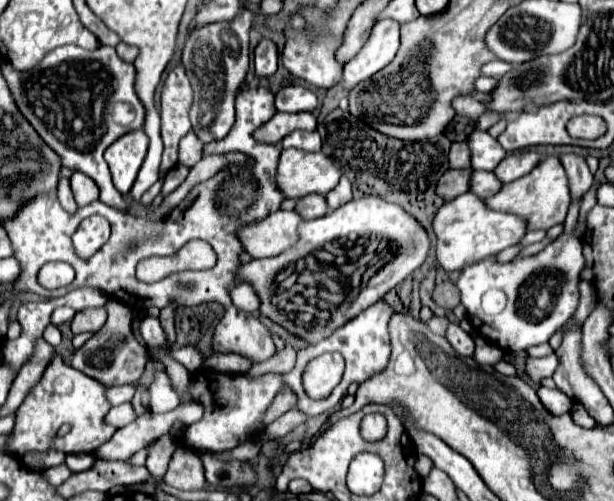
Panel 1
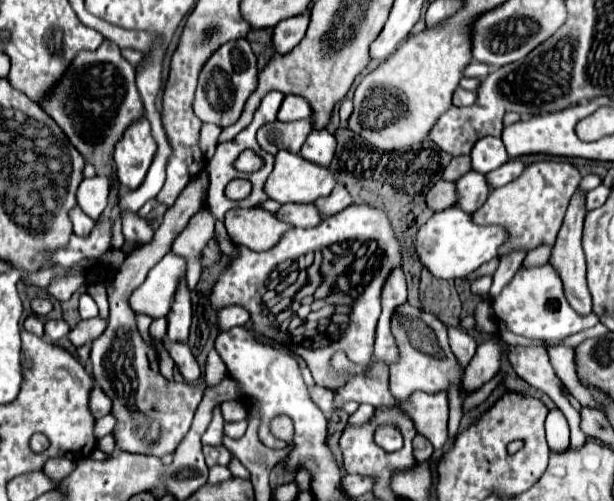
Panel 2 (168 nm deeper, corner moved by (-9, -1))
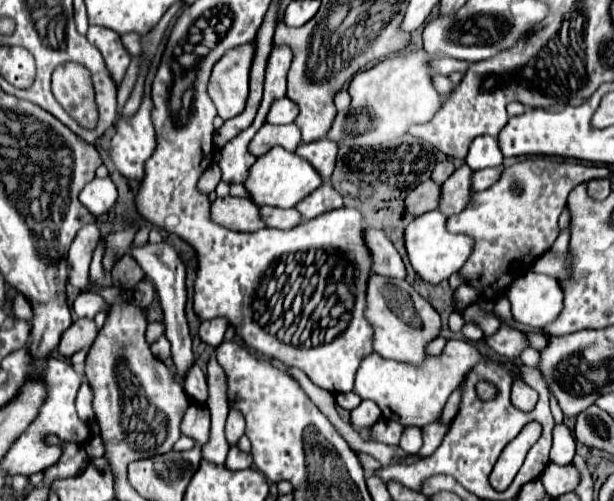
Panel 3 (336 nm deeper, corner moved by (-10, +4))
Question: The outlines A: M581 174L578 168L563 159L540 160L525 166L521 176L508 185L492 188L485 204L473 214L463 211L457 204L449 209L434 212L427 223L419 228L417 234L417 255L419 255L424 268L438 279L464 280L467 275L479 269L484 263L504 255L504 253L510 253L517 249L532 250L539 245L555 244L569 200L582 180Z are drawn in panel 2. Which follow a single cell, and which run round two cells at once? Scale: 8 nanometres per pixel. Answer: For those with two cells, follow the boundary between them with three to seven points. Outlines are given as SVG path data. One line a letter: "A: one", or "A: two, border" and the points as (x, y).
A: two, border (472, 214), (475, 222), (500, 224), (508, 232), (507, 241), (499, 249), (500, 254)

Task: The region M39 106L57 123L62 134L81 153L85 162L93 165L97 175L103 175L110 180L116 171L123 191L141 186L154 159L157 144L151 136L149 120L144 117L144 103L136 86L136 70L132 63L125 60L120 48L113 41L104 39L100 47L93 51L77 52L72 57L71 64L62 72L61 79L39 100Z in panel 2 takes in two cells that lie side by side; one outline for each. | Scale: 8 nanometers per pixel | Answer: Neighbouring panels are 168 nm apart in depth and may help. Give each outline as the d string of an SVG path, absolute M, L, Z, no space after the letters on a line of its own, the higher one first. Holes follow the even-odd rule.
M104 39L93 51L77 52L61 79L39 100L39 106L60 127L69 143L93 165L97 175L113 179L117 142L132 123L145 116L144 103L136 86L136 70L125 60L120 48Z
M144 116L122 135L116 144L114 162L123 191L141 186L157 151L157 144L151 136L149 120Z

